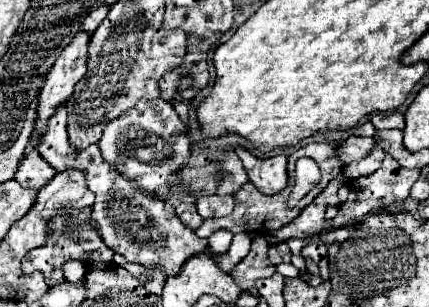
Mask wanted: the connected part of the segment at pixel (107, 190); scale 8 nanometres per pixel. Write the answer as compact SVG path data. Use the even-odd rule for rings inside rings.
M61 107L53 115L53 121L49 121L49 133L45 133L45 141L41 141L37 151L59 173L67 169L77 169L87 173L87 187L95 193L95 203L91 213L93 229L101 235L101 239L105 241L105 245L109 245L109 249L127 257L127 261L159 267L165 271L167 277L175 277L179 275L183 263L189 257L207 251L207 239L197 237L189 227L185 227L175 215L173 205L141 193L127 179L117 175L113 165L103 161L97 145L91 145L83 151L77 151L69 145L65 107Z

